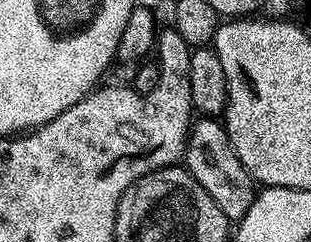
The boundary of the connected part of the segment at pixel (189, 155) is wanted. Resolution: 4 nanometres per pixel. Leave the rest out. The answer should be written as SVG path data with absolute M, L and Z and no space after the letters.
M202 115L191 124L184 168L192 175L192 179L196 179L196 183L200 183L200 187L204 187L204 191L208 191L208 195L212 195L216 207L224 211L230 222L237 223L244 219L244 215L248 215L248 207L252 207L256 196L256 182L244 163L240 163L236 151L230 145L225 124L217 116Z

